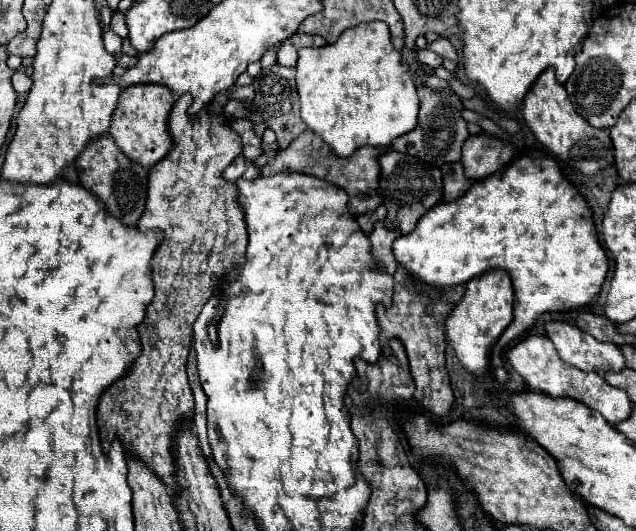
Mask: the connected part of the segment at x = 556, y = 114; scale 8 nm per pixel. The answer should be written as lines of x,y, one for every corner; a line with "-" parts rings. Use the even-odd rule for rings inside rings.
547,68
537,78
537,82
531,86
529,94
525,96
521,114
527,122
527,126
531,128
531,132
537,136
537,140
547,150
551,150
559,162
567,164
569,168
573,168
585,176
595,176
595,174
601,174
613,166
613,162
615,162
613,154
615,152
611,146
609,132
593,128
587,120
583,120
575,112
565,88
555,80
553,68

